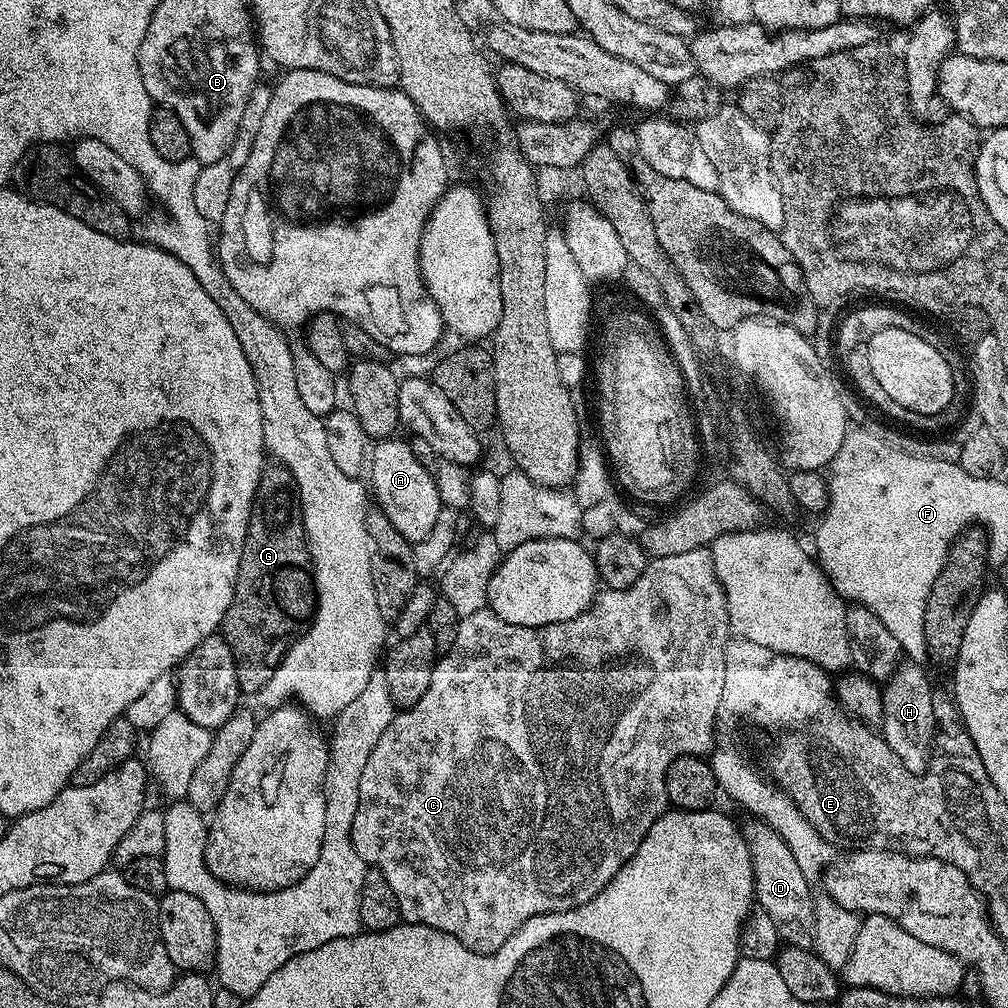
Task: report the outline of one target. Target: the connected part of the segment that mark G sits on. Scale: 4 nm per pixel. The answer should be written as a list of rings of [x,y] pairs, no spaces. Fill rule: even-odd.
[[[268,466],[260,474],[256,500],[252,504],[242,562],[234,586],[234,598],[226,610],[219,631],[234,654],[241,693],[259,694],[262,686],[274,678],[274,670],[284,660],[293,644],[308,631],[316,610],[316,586],[310,571],[308,542],[304,539],[304,519],[300,516],[297,497],[294,495],[292,475],[282,466]]]

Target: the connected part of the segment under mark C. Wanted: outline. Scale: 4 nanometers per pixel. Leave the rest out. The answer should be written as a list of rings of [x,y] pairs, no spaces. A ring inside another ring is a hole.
[[[708,548],[690,550],[686,554],[657,556],[649,559],[642,578],[638,578],[638,582],[634,582],[634,586],[630,586],[626,590],[601,591],[587,610],[578,614],[578,618],[570,618],[567,622],[547,624],[541,628],[514,626],[510,622],[498,618],[498,614],[494,614],[487,606],[474,614],[463,617],[458,626],[458,638],[454,638],[454,646],[436,661],[434,674],[430,677],[430,687],[427,688],[426,694],[422,694],[422,698],[418,698],[418,702],[414,702],[414,706],[397,711],[390,726],[386,726],[386,734],[382,734],[382,738],[378,738],[378,746],[374,746],[374,754],[370,754],[370,758],[366,758],[366,770],[362,770],[362,786],[358,786],[358,814],[354,814],[354,826],[352,827],[354,850],[358,850],[358,858],[362,858],[369,869],[380,872],[386,878],[386,882],[390,882],[390,890],[394,890],[394,898],[398,898],[401,921],[406,924],[421,924],[422,926],[430,926],[434,930],[448,932],[454,938],[458,938],[458,942],[462,942],[462,946],[483,956],[489,956],[491,952],[497,952],[506,942],[506,938],[514,935],[530,918],[541,916],[547,912],[565,912],[594,899],[608,885],[610,878],[614,878],[614,874],[618,874],[618,870],[622,870],[622,866],[626,866],[629,858],[636,853],[642,838],[646,838],[650,826],[654,826],[654,822],[658,822],[658,818],[669,811],[670,805],[664,779],[670,762],[674,762],[674,758],[679,756],[707,757],[713,751],[714,745],[717,743],[717,741],[715,742],[716,715],[721,715],[722,712],[722,682],[726,679],[726,646],[729,639],[727,595],[724,593],[723,585],[720,584],[718,574],[715,572],[715,564]]]

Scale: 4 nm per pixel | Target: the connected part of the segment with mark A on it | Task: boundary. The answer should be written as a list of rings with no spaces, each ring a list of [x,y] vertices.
[[[400,439],[378,440],[371,445],[370,472],[372,468],[372,488],[370,484],[370,492],[374,497],[375,507],[384,511],[386,518],[390,518],[390,522],[394,522],[394,527],[402,534],[402,538],[406,538],[414,545],[419,540],[427,538],[430,530],[434,530],[434,522],[438,522],[438,514],[442,505],[438,498],[438,486],[434,486],[434,478],[430,478],[426,466],[422,466],[422,462],[418,462],[411,443],[407,439]]]

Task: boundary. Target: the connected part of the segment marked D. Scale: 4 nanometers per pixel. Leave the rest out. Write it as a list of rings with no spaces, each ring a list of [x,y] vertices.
[[[756,818],[749,819],[749,824],[743,825],[742,831],[744,841],[750,850],[750,862],[752,863],[752,873],[755,880],[755,903],[759,909],[762,909],[772,919],[774,927],[777,930],[779,939],[789,946],[798,946],[809,949],[812,945],[813,922],[815,897],[812,896],[810,888],[811,883],[802,874],[798,864],[794,859],[794,854],[790,848],[782,841],[781,836],[773,830],[769,824]]]

